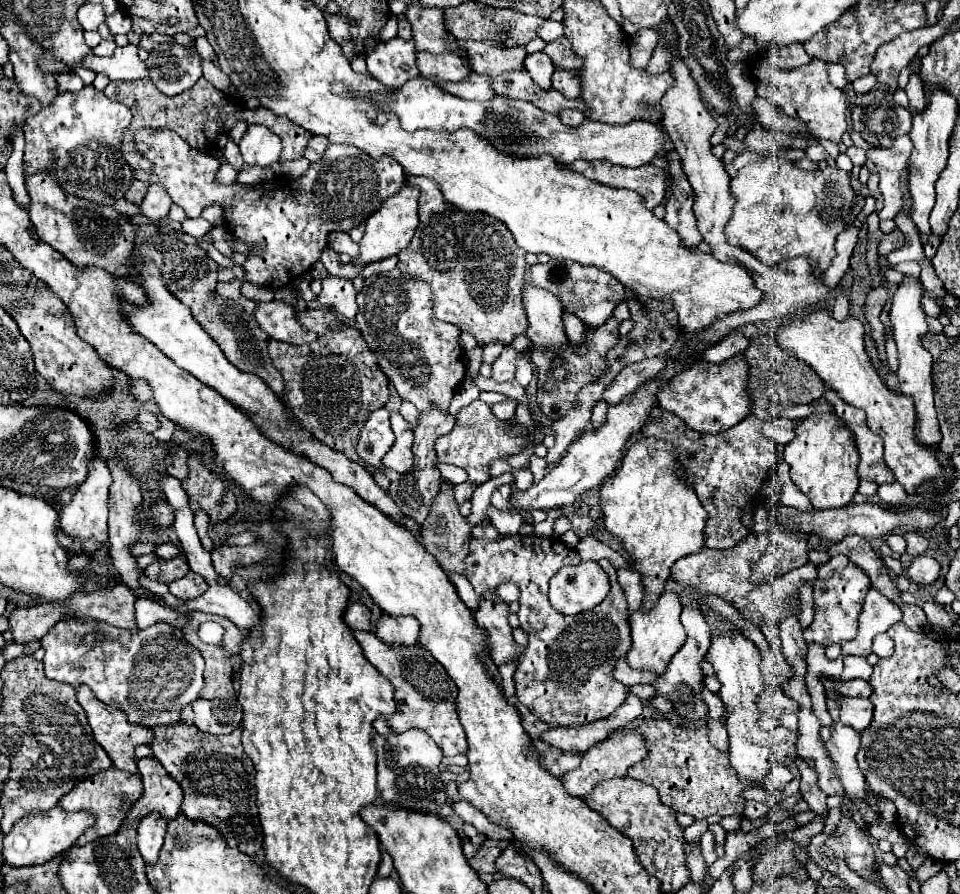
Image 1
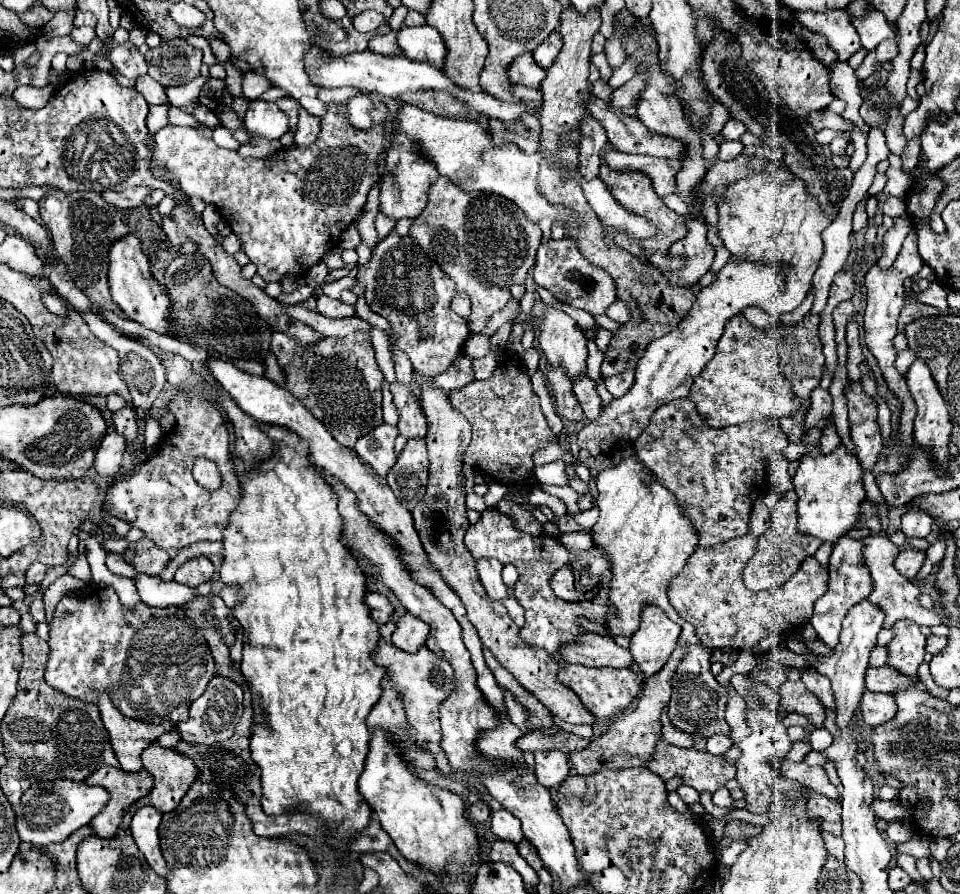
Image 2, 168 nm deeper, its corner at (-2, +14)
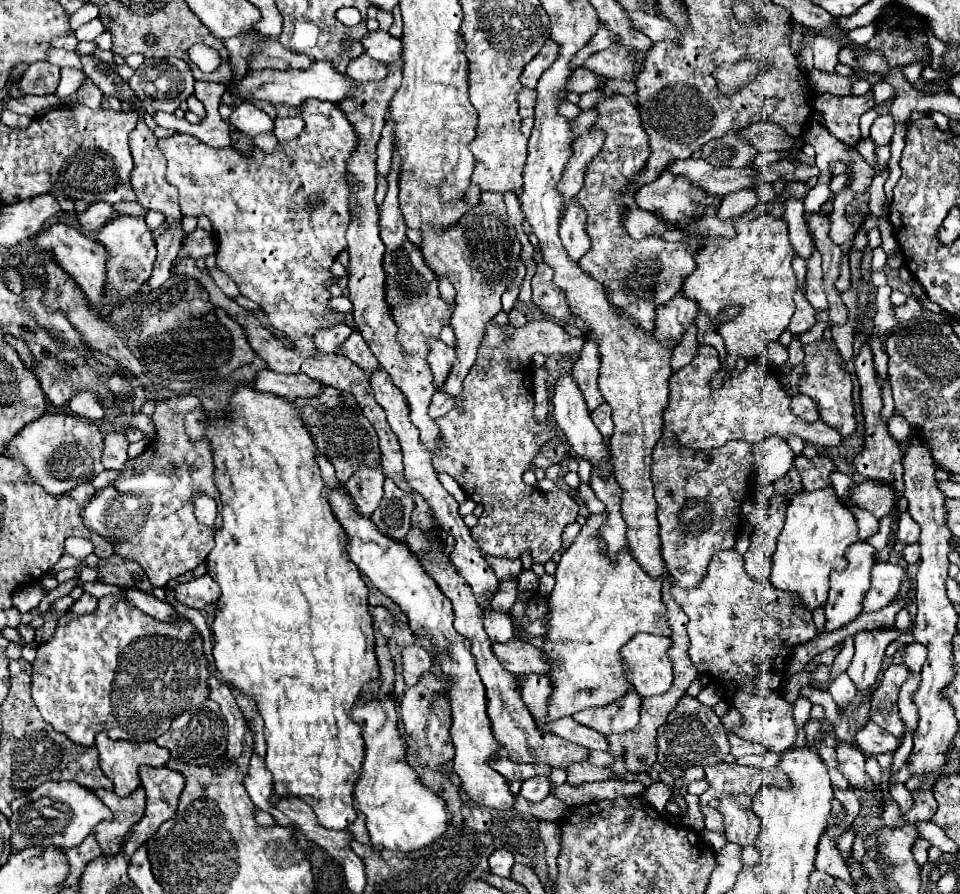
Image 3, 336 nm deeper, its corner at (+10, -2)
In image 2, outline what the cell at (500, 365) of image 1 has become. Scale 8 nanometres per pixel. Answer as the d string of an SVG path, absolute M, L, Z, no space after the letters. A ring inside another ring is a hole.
M488 354L484 358L476 358L472 360L472 368L474 368L474 380L480 382L480 380L488 380L494 372L494 368L498 366L498 354Z

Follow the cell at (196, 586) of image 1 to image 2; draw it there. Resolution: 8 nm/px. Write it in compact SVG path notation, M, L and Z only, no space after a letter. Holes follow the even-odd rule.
M198 556L180 566L174 580L186 586L198 586L202 582L210 582L212 576L214 576L214 564L206 556Z

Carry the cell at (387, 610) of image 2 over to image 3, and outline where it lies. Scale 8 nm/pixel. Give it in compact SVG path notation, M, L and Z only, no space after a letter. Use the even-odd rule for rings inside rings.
M378 606L378 608L372 608L370 614L372 614L372 628L380 630L384 634L384 638L390 638L392 636L392 624L394 624L394 618L390 616L390 612L386 608Z

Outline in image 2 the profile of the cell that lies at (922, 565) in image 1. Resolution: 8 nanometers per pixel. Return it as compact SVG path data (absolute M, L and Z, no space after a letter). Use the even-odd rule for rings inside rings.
M904 548L904 550L900 550L900 554L896 556L894 564L896 564L896 570L898 570L900 574L904 574L908 580L912 580L912 578L918 574L920 566L924 564L924 558L926 558L924 552L914 550L914 548Z

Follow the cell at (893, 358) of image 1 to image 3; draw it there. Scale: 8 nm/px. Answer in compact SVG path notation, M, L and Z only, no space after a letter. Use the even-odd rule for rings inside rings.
M892 414L892 418L888 420L888 430L892 432L892 436L894 436L900 444L904 444L904 442L908 440L908 436L910 436L910 424L904 422L900 414L896 414L896 416Z

